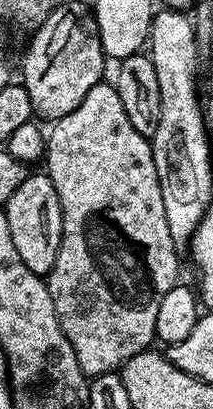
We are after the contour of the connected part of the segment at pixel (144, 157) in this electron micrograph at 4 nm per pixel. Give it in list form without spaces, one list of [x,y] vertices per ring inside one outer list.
[[[101,80],[89,88],[85,100],[69,116],[54,119],[52,126],[55,127],[47,134],[45,173],[63,209],[63,235],[57,260],[45,281],[53,296],[57,320],[83,373],[110,374],[156,341],[157,308],[161,308],[165,292],[180,281],[180,251],[173,236],[169,236],[169,220],[165,220],[165,200],[161,200],[150,141],[133,128],[121,105],[121,96],[110,81]]]

